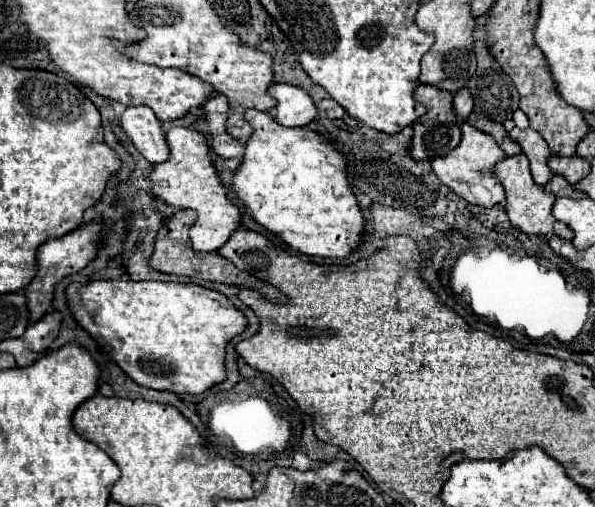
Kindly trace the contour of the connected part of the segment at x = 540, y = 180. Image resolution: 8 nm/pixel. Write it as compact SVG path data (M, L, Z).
M514 126L508 132L508 136L514 142L518 142L522 146L522 152L528 156L528 160L530 160L530 172L532 172L534 182L538 186L544 186L552 178L552 172L546 166L550 150L548 150L548 144L544 142L544 138L536 130L532 130L532 128L522 130L518 126Z

